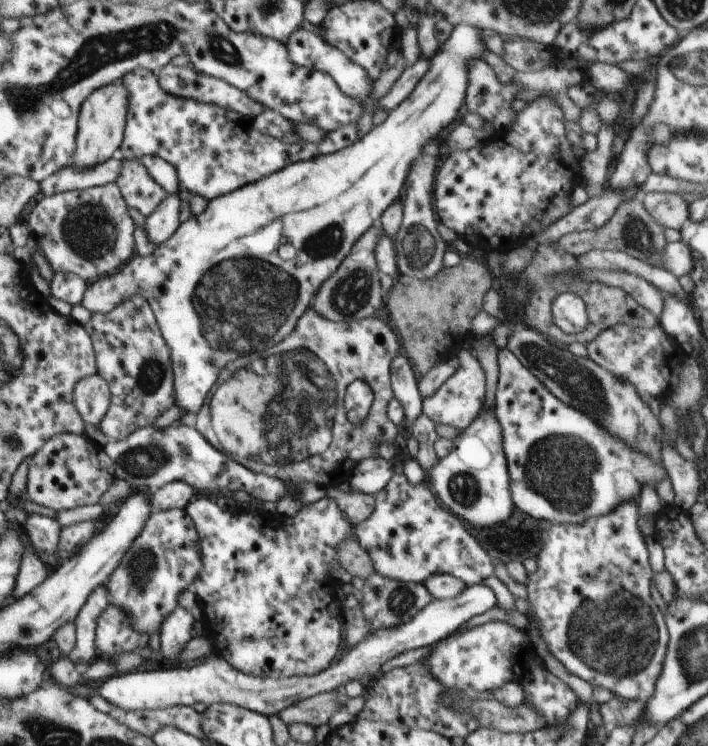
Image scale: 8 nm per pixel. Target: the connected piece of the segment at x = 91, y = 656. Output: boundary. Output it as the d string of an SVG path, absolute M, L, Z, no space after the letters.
M107 584L97 587L89 597L88 603L81 609L76 618L76 644L69 654L75 665L83 667L96 659L96 632L98 622L106 607L111 604Z

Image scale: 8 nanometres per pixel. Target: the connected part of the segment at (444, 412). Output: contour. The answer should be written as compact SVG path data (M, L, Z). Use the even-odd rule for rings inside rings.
M461 349L455 357L459 363L457 370L429 398L422 400L421 413L425 413L437 426L449 424L464 431L479 416L485 392L484 372L469 350Z

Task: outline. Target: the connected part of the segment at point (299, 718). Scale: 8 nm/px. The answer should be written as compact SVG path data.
M339 688L338 692L333 690L317 693L283 709L278 716L287 723L287 726L303 722L317 727L319 724L327 723L333 711L340 709L347 699L348 696L343 692L343 688Z

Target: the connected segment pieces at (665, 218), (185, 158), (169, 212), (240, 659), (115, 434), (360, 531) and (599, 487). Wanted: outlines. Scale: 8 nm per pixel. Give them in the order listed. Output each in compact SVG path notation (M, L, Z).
M650 192L640 197L642 205L663 229L680 230L687 220L687 204L675 193Z
M139 68L137 71L123 76L121 82L132 92L130 114L128 115L128 128L124 144L118 154L124 160L146 157L164 158L177 167L180 178L180 190L202 194L210 201L217 197L235 192L238 188L257 182L290 164L315 159L318 156L328 155L348 147L357 140L358 129L356 123L349 122L341 128L329 131L319 143L303 141L289 144L272 136L263 134L255 125L254 117L246 117L237 111L223 108L220 105L208 105L169 94L161 86L158 73L149 69Z
M170 194L170 197L160 204L160 208L147 217L145 231L149 240L157 247L161 243L167 243L182 223L179 222L179 216L181 216L181 198L179 194Z
M325 496L317 502L303 505L292 517L276 512L269 516L265 512L255 514L252 510L244 511L236 508L223 510L215 500L211 498L197 498L190 502L186 511L196 522L199 537L202 538L202 559L204 568L200 578L193 584L197 605L203 612L202 621L205 623L205 637L211 640L212 653L224 656L237 670L256 677L300 677L313 676L329 667L329 662L335 658L341 642L341 614L339 604L333 596L333 583L338 583L334 578L331 582L329 571L331 567L337 566L336 546L345 539L351 538L351 526L349 521L341 516L339 506L331 497Z
M135 295L109 314L94 314L85 328L94 342L98 373L108 380L112 390L112 406L99 430L112 443L129 439L140 428L153 427L159 416L176 404L176 374L172 350L152 304L144 296Z
M393 473L389 482L374 494L373 512L367 520L353 527L353 538L369 555L375 573L390 579L421 584L433 575L451 575L462 580L466 586L481 583L494 574L494 566L489 556L479 548L479 544L467 534L460 520L444 509L436 499L432 489L424 481L411 484L403 474Z
M503 347L497 356L498 383L494 394L494 412L503 434L510 492L515 508L536 518L559 524L581 524L588 519L609 515L622 503L637 500L643 487L655 487L664 477L662 460L652 459L610 435L593 418L565 404L531 374L511 352Z

